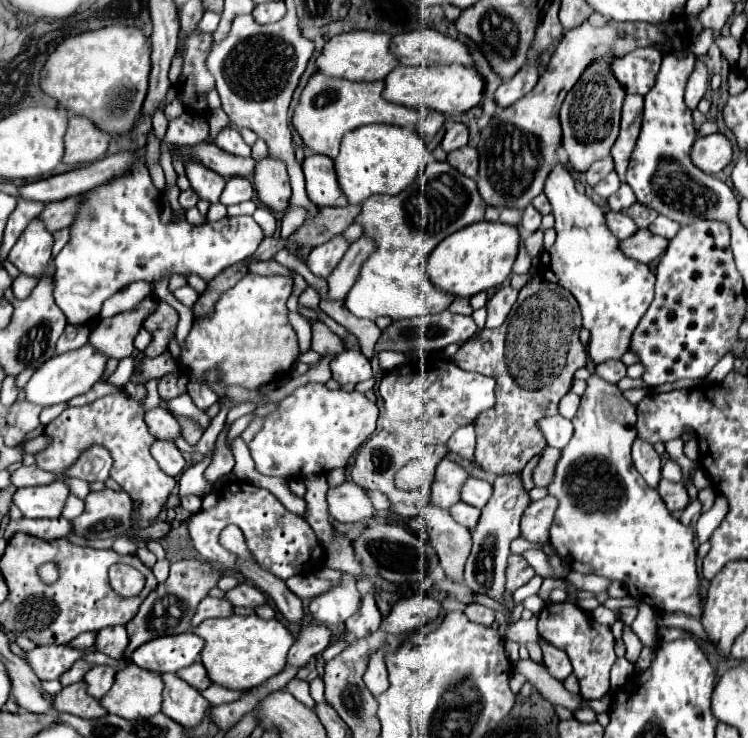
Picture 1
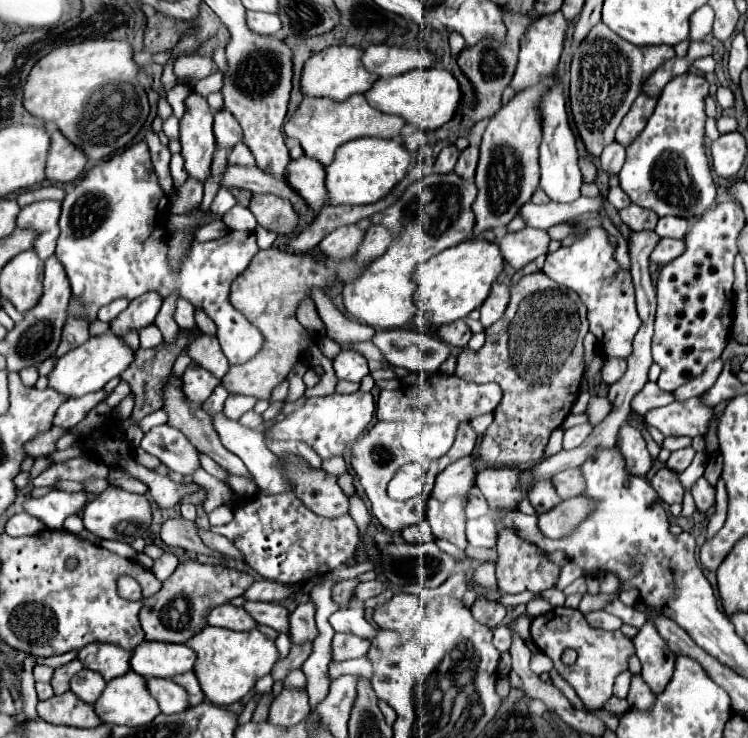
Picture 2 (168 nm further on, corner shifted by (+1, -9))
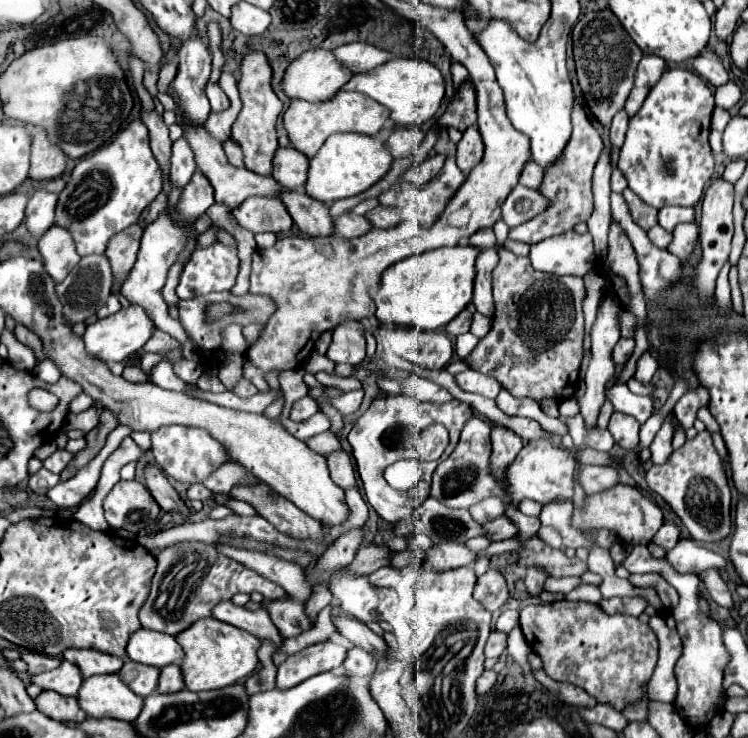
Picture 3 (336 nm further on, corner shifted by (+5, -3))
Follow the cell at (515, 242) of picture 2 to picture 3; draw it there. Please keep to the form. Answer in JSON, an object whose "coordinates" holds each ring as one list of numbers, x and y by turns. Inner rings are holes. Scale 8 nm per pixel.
{"coordinates":[[581,100,573,102,571,124,573,124,573,132,571,132,567,146,563,148,561,158,545,170,543,184,539,186,539,192,549,200,547,208,541,214,537,214,535,218,531,218,529,222,523,222,523,224,511,228,509,238,525,242,525,244,535,244,547,236,555,236,555,234,573,230,575,224,587,222,587,218,591,216,591,212,593,212,591,176,593,176,595,160,599,158,599,152,603,150,603,138,601,138,601,130,597,126,597,122,589,116,589,112]]}

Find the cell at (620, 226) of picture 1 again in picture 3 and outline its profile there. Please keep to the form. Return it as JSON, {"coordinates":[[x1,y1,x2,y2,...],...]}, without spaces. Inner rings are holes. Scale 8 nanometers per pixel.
{"coordinates":[[661,226,651,228,647,234,649,234,649,240,651,240,651,242,655,242,659,248,667,248,667,246,671,244,671,240,673,240,673,234,671,234,671,232,667,232,667,230,665,230,665,228,661,228]]}

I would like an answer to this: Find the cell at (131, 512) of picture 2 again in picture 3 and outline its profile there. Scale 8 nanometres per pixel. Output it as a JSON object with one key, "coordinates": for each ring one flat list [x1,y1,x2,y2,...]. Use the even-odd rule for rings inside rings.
{"coordinates":[[137,480,117,482,103,500,103,510,111,528,125,528,133,534,153,526,161,512,147,486]]}

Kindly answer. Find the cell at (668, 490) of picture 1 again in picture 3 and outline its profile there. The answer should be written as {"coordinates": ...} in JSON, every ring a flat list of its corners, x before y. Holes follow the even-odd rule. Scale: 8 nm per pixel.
{"coordinates":[[699,432,675,450,667,464,651,466,647,470,647,486,657,492,681,518,689,536,697,542,721,542,731,534,731,490,709,432]]}

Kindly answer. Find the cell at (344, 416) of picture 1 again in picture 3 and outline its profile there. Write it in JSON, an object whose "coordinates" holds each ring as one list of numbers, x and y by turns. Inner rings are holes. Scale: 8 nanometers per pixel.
{"coordinates":[[353,390,353,392,345,392,341,398,335,398,331,400,331,404,343,414,353,414,359,406,361,406,361,400,363,400,363,390]]}

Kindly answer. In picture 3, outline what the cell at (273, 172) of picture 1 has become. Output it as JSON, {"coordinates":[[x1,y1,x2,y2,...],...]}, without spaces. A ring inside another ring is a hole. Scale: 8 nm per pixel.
{"coordinates":[[247,198,241,206,233,210,239,226,257,232,287,232,293,226,293,220,279,198]]}

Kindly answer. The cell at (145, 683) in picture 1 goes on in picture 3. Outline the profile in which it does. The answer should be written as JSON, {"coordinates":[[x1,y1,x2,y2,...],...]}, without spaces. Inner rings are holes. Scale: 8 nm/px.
{"coordinates":[[117,674,89,676,77,692,79,708,91,718,115,718,133,722,143,710,143,698,133,694]]}

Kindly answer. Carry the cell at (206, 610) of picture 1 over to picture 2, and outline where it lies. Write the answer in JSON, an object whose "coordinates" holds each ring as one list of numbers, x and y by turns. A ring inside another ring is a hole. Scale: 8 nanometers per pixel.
{"coordinates":[[221,604,213,608,207,616,207,624,229,630,251,630,257,626,257,622,243,608,235,608,233,604]]}

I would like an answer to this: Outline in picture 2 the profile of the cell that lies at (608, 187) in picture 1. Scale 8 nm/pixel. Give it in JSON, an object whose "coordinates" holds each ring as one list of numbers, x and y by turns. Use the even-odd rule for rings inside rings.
{"coordinates":[[601,192,601,196,597,198,585,198,581,196,579,200,563,206,563,204,555,204,555,202,549,202,549,204,543,204,543,206,537,206,533,202,527,202,523,208,521,208,521,216,525,218,527,226,531,228,549,228,549,226,555,226,555,224,561,224,561,222,567,222,583,212,595,212,601,208,601,204,605,202,605,194]]}

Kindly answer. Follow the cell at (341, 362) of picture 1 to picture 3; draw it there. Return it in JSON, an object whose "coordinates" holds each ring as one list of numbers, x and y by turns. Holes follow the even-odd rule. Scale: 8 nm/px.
{"coordinates":[[345,320,333,328,327,358,331,362,345,362,351,366,357,366,365,358,365,336,359,320]]}

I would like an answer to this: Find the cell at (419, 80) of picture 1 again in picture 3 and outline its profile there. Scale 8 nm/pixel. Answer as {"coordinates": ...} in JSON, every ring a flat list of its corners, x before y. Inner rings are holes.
{"coordinates":[[393,58,371,72,353,74,353,78,343,86,345,90,355,90,371,100,383,104,391,112,391,120,397,126,421,126,435,116,445,94,445,82,441,72,427,60,417,58]]}

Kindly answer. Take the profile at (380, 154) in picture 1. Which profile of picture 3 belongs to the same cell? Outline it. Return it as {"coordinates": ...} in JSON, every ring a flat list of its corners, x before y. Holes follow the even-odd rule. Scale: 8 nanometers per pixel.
{"coordinates":[[331,134,319,148,319,152,309,160,305,192,311,198,327,204,341,198,357,196,379,182,389,170,391,162,393,158,379,138,365,134]]}

